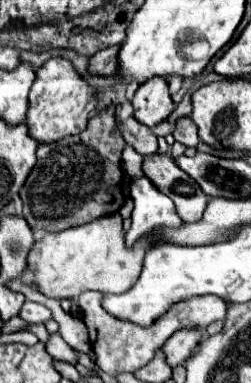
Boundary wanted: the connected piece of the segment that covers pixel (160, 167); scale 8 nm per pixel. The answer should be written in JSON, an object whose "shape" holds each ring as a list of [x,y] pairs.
{"shape":[[[160,153],[144,157],[144,175],[156,185],[156,189],[174,201],[176,213],[184,223],[200,221],[208,197],[198,183],[174,163],[172,157]]]}

